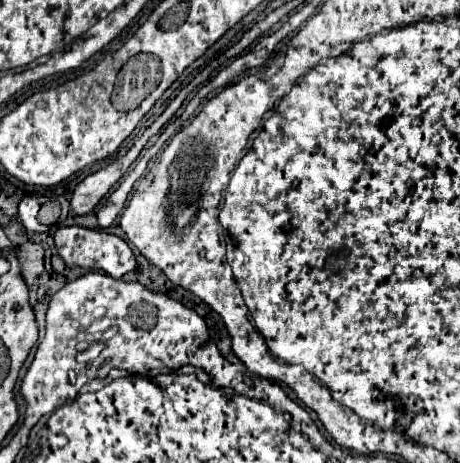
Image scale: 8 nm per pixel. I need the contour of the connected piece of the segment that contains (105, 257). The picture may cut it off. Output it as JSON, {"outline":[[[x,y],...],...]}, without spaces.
{"outline":[[[59,227],[55,231],[55,247],[69,267],[85,267],[85,269],[99,269],[111,277],[123,277],[131,269],[135,269],[135,255],[131,247],[117,235],[109,235],[99,229],[85,229],[85,227]]]}

